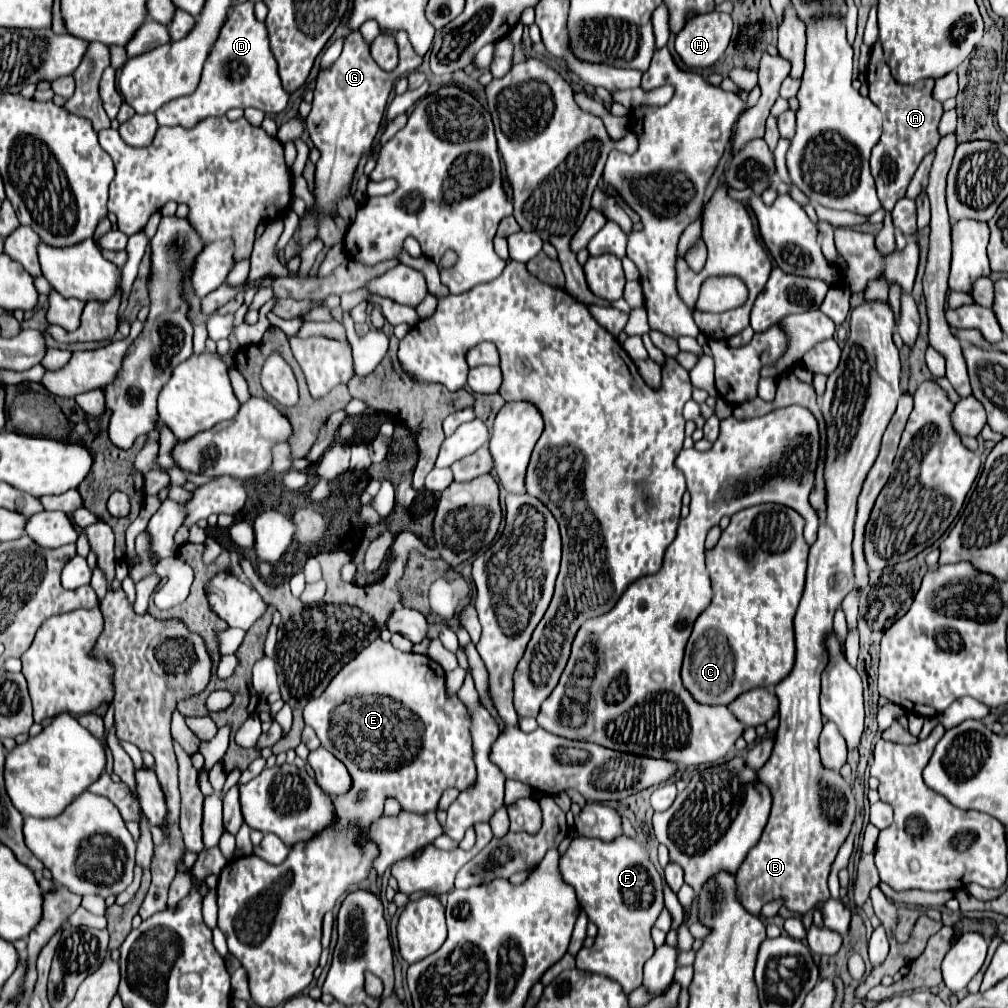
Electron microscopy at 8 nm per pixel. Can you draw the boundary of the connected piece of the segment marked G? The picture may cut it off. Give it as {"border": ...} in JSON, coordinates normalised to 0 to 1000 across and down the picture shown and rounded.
{"border":[[[353,30],[345,34],[341,40],[341,50],[337,58],[325,65],[319,67],[313,77],[312,87],[312,101],[310,109],[304,117],[304,131],[308,133],[308,139],[312,137],[312,145],[317,149],[317,159],[313,161],[313,175],[312,175],[312,204],[308,210],[304,210],[296,222],[296,228],[290,234],[290,240],[296,248],[302,248],[308,240],[315,236],[315,222],[317,216],[333,216],[335,214],[335,198],[349,194],[349,179],[351,171],[355,167],[357,157],[369,149],[371,137],[377,129],[381,109],[385,105],[385,97],[391,89],[391,83],[397,75],[411,71],[419,58],[411,52],[405,34],[401,30],[391,33],[391,38],[396,49],[396,63],[391,71],[381,71],[367,56],[365,42],[361,36]]]}

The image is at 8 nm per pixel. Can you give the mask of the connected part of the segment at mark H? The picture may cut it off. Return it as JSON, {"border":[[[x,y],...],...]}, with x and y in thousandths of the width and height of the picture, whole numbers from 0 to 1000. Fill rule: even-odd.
{"border":[[[718,12],[692,14],[671,34],[671,52],[681,65],[702,67],[720,50],[726,36],[726,16]]]}

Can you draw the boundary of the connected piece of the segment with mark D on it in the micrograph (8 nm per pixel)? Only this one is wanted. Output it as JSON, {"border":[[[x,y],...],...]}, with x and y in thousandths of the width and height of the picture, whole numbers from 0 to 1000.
{"border":[[[242,2],[242,4],[234,4],[226,22],[220,26],[218,30],[218,36],[202,63],[202,71],[200,71],[200,79],[194,87],[192,93],[188,93],[187,97],[177,97],[175,101],[167,101],[167,105],[161,105],[157,111],[155,111],[155,119],[157,119],[157,125],[183,125],[183,127],[188,127],[192,125],[194,121],[198,121],[200,117],[206,117],[206,115],[222,115],[228,107],[256,107],[264,113],[270,113],[270,111],[280,111],[286,103],[286,93],[282,91],[280,83],[278,83],[278,75],[276,75],[276,63],[274,63],[274,58],[270,56],[268,52],[268,46],[266,46],[266,32],[264,32],[264,26],[260,22],[256,22],[252,18],[252,4],[250,2]]]}

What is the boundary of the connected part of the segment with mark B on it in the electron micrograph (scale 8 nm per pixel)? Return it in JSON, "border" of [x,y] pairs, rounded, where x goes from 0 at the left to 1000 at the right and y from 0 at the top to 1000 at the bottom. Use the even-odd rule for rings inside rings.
{"border":[[[856,290],[845,292],[843,303],[843,331],[841,337],[830,338],[835,345],[835,357],[833,363],[821,373],[821,383],[815,393],[815,411],[819,415],[821,425],[821,452],[819,452],[819,486],[821,486],[821,514],[819,520],[812,526],[812,536],[804,544],[802,554],[802,569],[800,569],[800,583],[798,591],[794,595],[790,613],[788,613],[788,625],[790,625],[790,659],[784,669],[784,673],[778,673],[770,681],[770,690],[774,694],[774,720],[770,724],[770,736],[764,754],[752,764],[752,776],[760,780],[766,788],[766,806],[760,817],[760,823],[752,835],[752,839],[746,841],[742,851],[738,853],[738,859],[730,865],[730,891],[732,895],[746,907],[754,907],[756,899],[772,889],[778,889],[782,899],[788,905],[800,907],[804,901],[808,901],[812,895],[819,895],[823,891],[821,885],[821,867],[823,859],[837,837],[843,819],[847,815],[849,808],[849,794],[845,788],[845,782],[841,776],[835,774],[831,766],[817,764],[813,760],[813,748],[812,748],[812,730],[815,726],[815,714],[813,714],[813,671],[821,659],[821,645],[817,645],[817,635],[825,627],[825,613],[833,597],[841,587],[847,583],[847,569],[845,569],[845,528],[847,528],[847,512],[849,512],[849,494],[855,486],[855,480],[859,476],[859,470],[867,462],[873,438],[877,433],[877,427],[889,407],[891,395],[895,391],[893,387],[893,355],[891,345],[887,343],[885,331],[889,323],[887,308],[881,300],[865,298],[856,301]]]}

